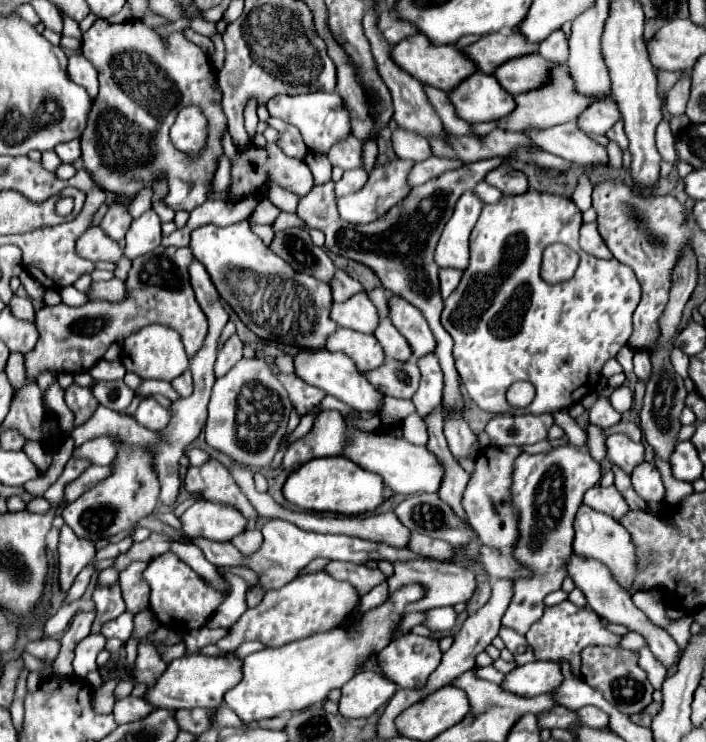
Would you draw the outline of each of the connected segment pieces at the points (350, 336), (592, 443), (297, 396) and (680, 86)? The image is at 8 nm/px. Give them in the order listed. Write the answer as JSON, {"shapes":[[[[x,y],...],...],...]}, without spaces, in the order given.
{"shapes":[[[[338,328],[326,342],[328,352],[342,352],[350,356],[362,372],[370,372],[370,368],[378,368],[386,362],[382,346],[374,336],[354,332],[348,328]]],[[[590,424],[588,426],[588,452],[600,462],[604,458],[604,440],[606,440],[606,434],[600,426],[594,426]]],[[[278,374],[278,380],[282,382],[282,386],[288,390],[292,404],[298,408],[300,414],[306,414],[310,408],[314,408],[322,398],[324,392],[316,386],[306,384],[304,380],[300,380],[296,374],[286,376],[286,374]]],[[[678,82],[670,92],[668,98],[662,106],[662,112],[666,112],[670,118],[682,116],[688,104],[688,94],[690,94],[690,82]]]]}

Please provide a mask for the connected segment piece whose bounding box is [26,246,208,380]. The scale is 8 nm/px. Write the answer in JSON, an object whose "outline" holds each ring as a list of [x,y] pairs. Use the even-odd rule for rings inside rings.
{"outline":[[[164,248],[132,260],[132,268],[126,278],[126,298],[122,302],[90,300],[80,308],[70,308],[66,304],[42,306],[36,312],[38,342],[32,352],[26,354],[26,376],[36,380],[42,372],[80,374],[88,372],[98,360],[102,360],[108,346],[120,338],[148,324],[166,324],[180,332],[188,356],[194,356],[206,336],[206,316],[194,300],[194,290],[190,288],[188,266],[194,260],[190,248]]]}

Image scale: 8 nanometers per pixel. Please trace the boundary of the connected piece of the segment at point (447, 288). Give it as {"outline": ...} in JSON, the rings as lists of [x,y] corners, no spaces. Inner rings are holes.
{"outline":[[[442,268],[440,270],[440,290],[442,290],[444,300],[454,292],[460,278],[462,278],[462,270],[458,270],[458,268]]]}

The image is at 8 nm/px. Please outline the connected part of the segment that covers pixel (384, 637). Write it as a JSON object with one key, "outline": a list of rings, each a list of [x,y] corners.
{"outline":[[[406,586],[406,588],[400,588],[386,604],[382,604],[380,608],[372,610],[372,612],[366,612],[360,626],[352,632],[346,632],[344,628],[334,628],[332,632],[322,632],[322,634],[314,634],[314,636],[308,636],[308,638],[302,638],[302,640],[296,640],[292,644],[284,644],[280,648],[264,648],[260,652],[254,652],[250,656],[246,656],[242,660],[242,680],[224,694],[224,702],[244,720],[244,722],[250,722],[250,720],[262,720],[262,718],[272,718],[272,716],[278,716],[286,710],[290,712],[298,712],[302,708],[308,708],[320,700],[324,700],[328,696],[328,692],[332,688],[342,688],[354,674],[356,674],[356,668],[358,664],[370,654],[370,652],[378,652],[382,650],[384,646],[390,644],[390,632],[392,628],[396,626],[398,618],[400,618],[400,612],[404,608],[404,604],[408,602],[414,602],[414,600],[420,600],[424,596],[424,590],[420,586]]]}

